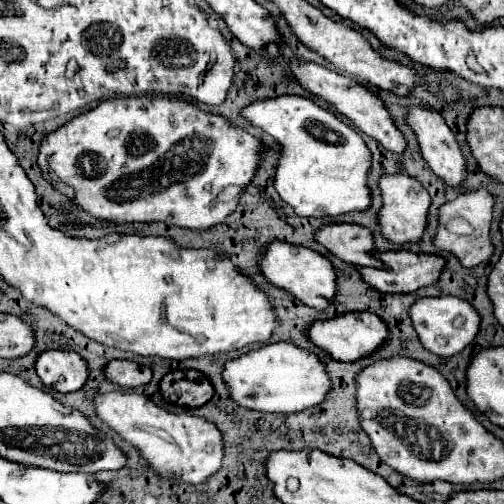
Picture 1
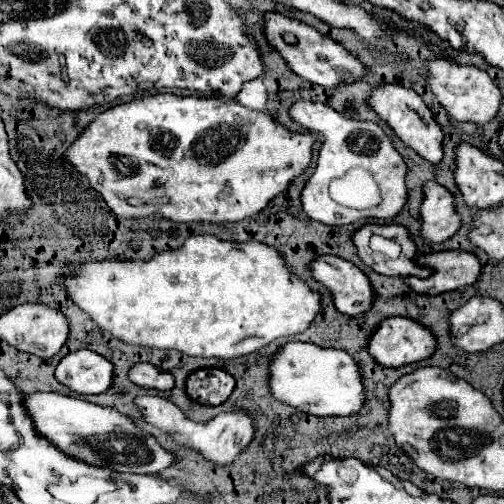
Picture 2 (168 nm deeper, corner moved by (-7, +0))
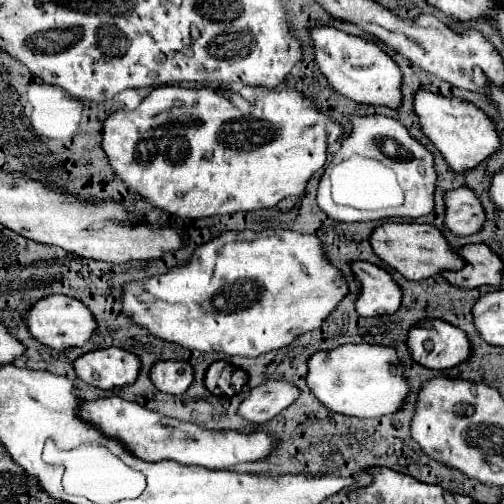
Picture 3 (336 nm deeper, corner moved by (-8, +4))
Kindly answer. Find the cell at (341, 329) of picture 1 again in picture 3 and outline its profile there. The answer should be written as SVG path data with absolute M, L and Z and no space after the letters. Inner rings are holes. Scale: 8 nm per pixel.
M444 320L418 322L408 334L408 348L418 364L434 370L450 370L472 354L468 336Z

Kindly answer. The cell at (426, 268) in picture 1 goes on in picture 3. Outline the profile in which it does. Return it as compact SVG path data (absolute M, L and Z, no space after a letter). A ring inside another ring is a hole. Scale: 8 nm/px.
M468 244L468 246L460 248L460 256L466 260L466 266L456 272L444 272L444 278L452 286L500 288L502 262L494 250L490 250L486 244Z

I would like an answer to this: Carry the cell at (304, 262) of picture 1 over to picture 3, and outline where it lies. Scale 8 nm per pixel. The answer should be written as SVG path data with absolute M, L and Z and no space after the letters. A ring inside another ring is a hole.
M354 262L352 270L362 282L362 292L356 300L360 316L384 316L400 308L402 290L384 268L368 262Z

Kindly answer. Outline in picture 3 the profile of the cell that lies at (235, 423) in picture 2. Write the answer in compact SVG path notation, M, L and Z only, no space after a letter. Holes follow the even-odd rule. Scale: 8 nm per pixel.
M270 380L244 398L240 404L240 416L252 422L266 422L286 410L298 398L298 388L288 380Z

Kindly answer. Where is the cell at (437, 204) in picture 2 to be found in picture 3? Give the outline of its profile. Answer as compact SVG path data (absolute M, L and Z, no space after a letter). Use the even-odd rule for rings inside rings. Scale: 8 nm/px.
M464 186L458 190L450 190L446 194L446 226L458 234L468 236L482 230L486 220L486 212L476 198L476 194Z

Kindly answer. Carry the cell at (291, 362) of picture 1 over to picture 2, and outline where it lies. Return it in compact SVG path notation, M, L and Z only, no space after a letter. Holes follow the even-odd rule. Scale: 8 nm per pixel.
M289 342L281 346L269 360L267 366L269 374L269 388L275 400L299 408L305 414L313 416L349 416L355 414L363 404L363 386L359 376L357 362L343 350L335 348L321 348L317 344L303 344L303 342Z

